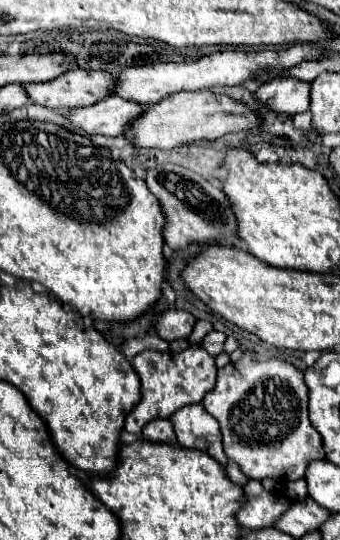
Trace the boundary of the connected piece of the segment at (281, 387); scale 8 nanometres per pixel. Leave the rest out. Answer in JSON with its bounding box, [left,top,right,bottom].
[202,351,324,479]

